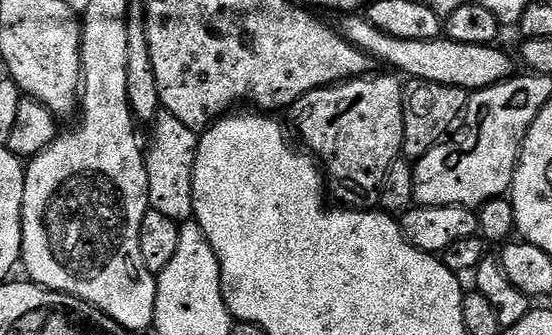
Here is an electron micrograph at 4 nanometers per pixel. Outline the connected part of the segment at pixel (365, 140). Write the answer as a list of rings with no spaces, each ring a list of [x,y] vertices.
[[[393,73],[377,74],[320,87],[299,97],[287,109],[288,126],[293,126],[305,142],[304,150],[323,164],[332,198],[334,195],[341,202],[338,204],[354,211],[373,209],[380,204],[387,165],[401,155],[403,145],[402,80]]]

